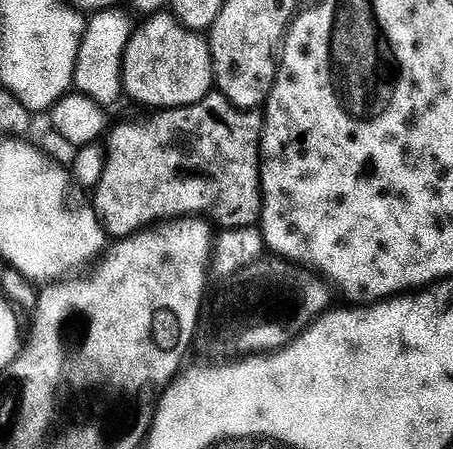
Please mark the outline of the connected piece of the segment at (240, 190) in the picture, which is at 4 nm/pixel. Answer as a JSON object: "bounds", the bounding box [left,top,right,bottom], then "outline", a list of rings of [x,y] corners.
{"bounds":[95,93,264,237],"outline":[[[210,93],[195,105],[170,107],[154,115],[150,123],[125,123],[108,132],[103,177],[95,188],[95,210],[106,232],[113,237],[136,235],[158,221],[205,213],[201,211],[209,211],[218,228],[252,228],[261,218],[264,114],[235,106],[226,95]]]}

